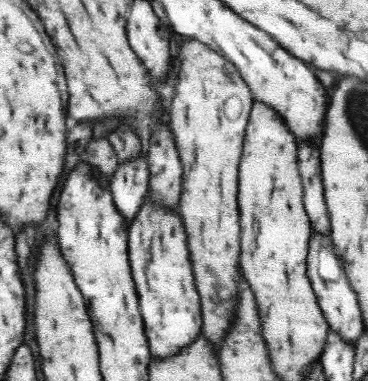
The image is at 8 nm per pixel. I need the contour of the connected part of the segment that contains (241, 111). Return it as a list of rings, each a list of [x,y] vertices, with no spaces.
[[[185,37],[178,53],[180,71],[175,97],[168,119],[173,129],[180,159],[184,165],[184,186],[178,211],[187,228],[188,244],[191,247],[192,264],[195,265],[196,287],[203,300],[203,331],[208,340],[214,343],[220,354],[228,331],[235,326],[236,311],[240,306],[240,283],[243,276],[240,266],[240,210],[238,210],[238,172],[243,158],[247,129],[251,119],[255,99],[252,89],[244,80],[240,70],[222,54],[215,52],[204,41]]]

